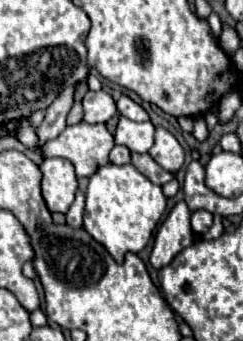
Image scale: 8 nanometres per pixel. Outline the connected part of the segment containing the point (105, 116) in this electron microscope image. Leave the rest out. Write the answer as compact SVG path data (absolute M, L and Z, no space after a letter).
M89 90L83 98L83 108L85 108L85 122L89 124L107 122L117 112L115 100L105 90L97 90L97 92Z

